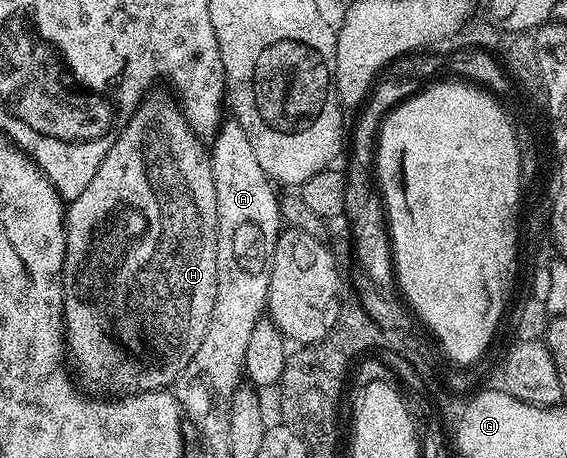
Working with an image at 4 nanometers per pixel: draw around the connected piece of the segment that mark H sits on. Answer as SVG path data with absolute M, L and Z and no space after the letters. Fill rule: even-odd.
M155 88L153 91L147 93L142 98L141 103L135 107L134 112L125 118L124 124L118 129L118 138L112 143L108 155L104 155L104 159L100 163L96 175L92 175L92 183L88 183L80 191L80 195L76 195L76 199L69 202L66 210L66 254L64 255L64 263L62 264L62 323L66 331L66 357L68 358L69 368L76 378L77 384L86 391L99 389L102 392L99 394L102 395L151 393L153 389L166 389L173 386L178 376L184 371L184 367L188 367L188 359L192 359L192 355L196 355L200 343L204 341L204 331L208 331L208 323L212 319L212 307L216 303L216 231L218 230L218 224L216 223L216 183L212 175L212 167L210 166L210 155L203 138L194 132L193 125L187 121L186 115L182 112L182 106L178 104L175 94L167 91L165 88L163 88L164 90L157 89Z

